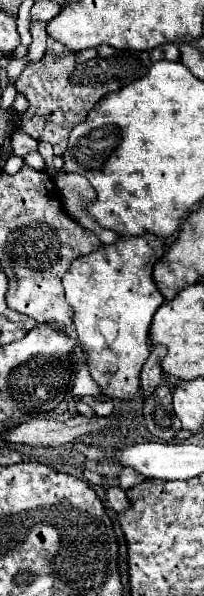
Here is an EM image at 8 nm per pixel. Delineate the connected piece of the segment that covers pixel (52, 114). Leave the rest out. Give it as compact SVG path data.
M48 39L48 49L44 53L44 57L40 61L28 63L26 69L20 73L18 81L16 81L16 89L18 93L22 93L28 99L28 109L22 115L22 123L20 129L24 133L28 133L30 137L34 137L36 141L48 141L54 147L54 155L62 155L66 151L68 145L68 133L72 131L74 125L82 123L88 115L88 111L110 91L118 91L126 85L130 85L132 81L136 81L138 77L144 77L144 73L156 63L156 61L178 61L180 59L180 51L176 45L160 45L154 51L118 51L114 47L108 45L98 45L94 49L88 51L68 51L64 45L60 45L54 39Z

